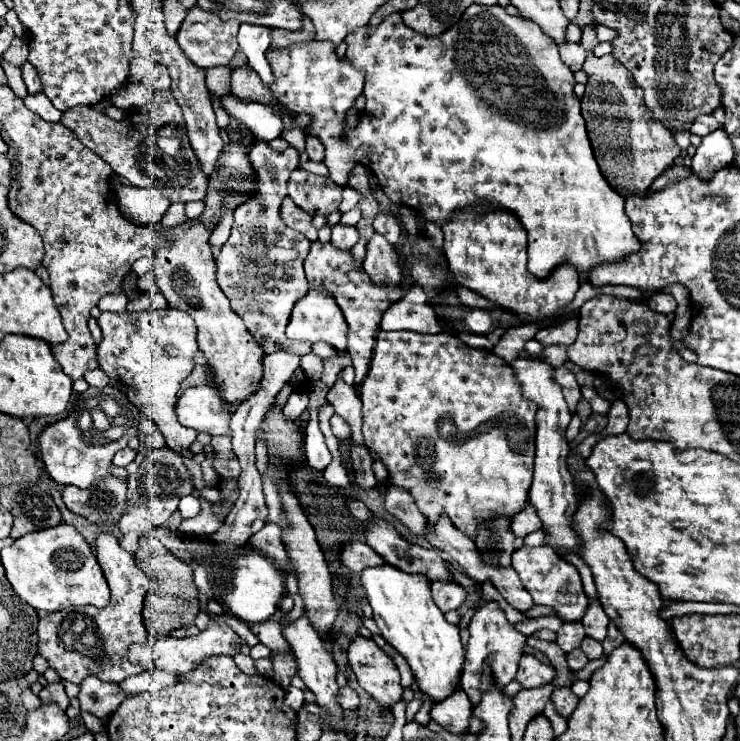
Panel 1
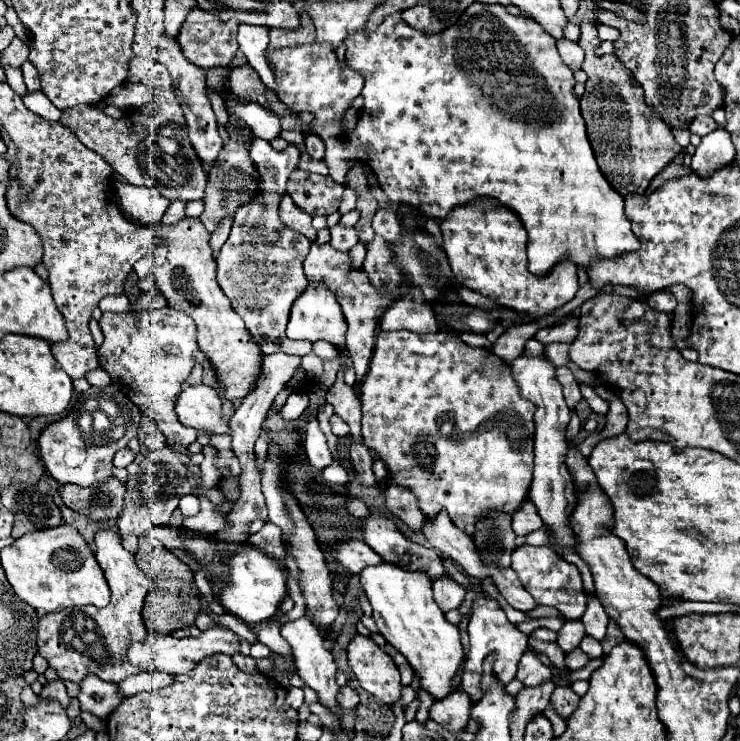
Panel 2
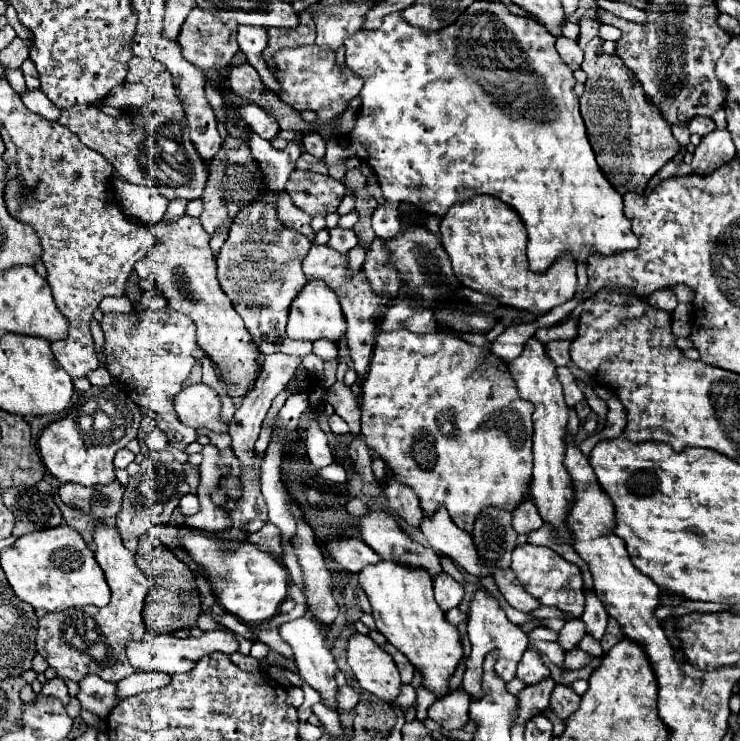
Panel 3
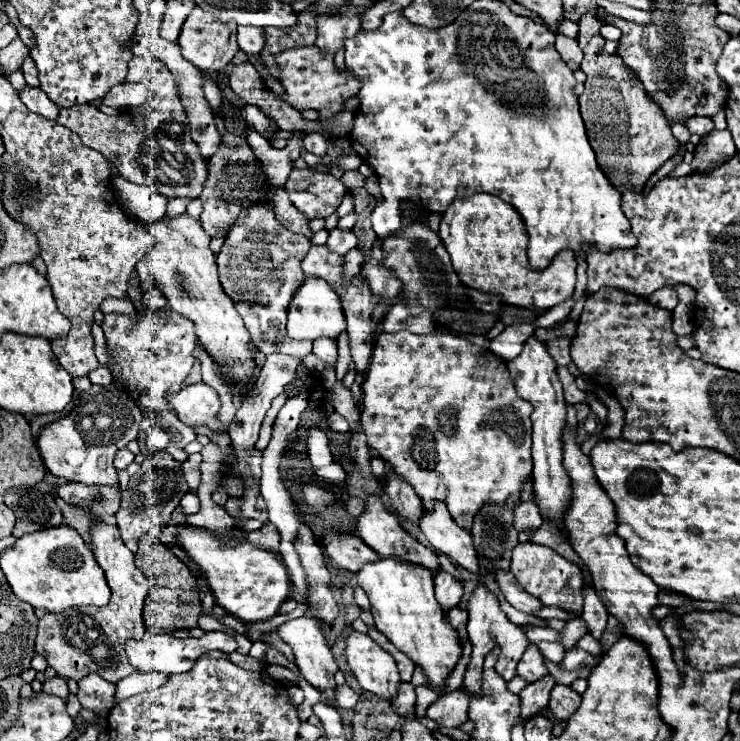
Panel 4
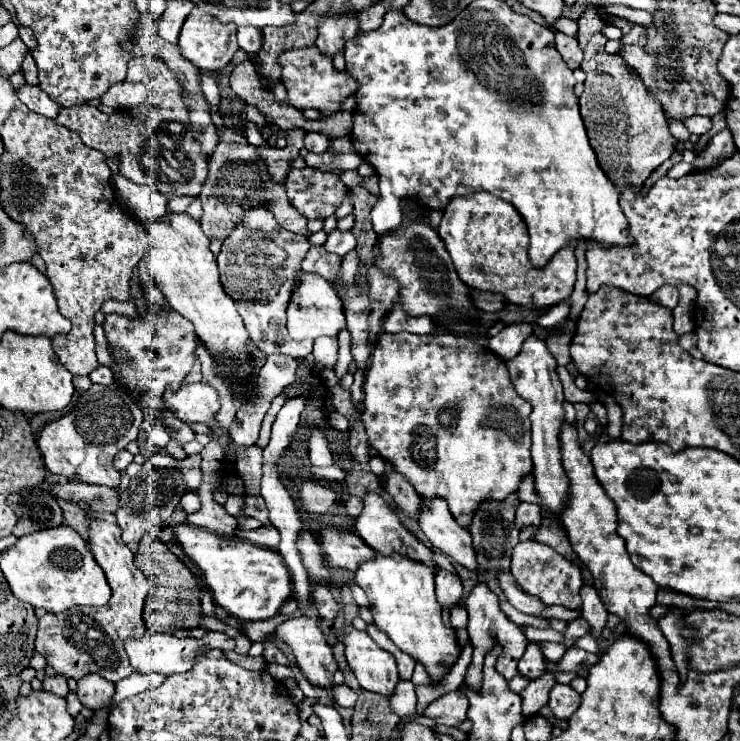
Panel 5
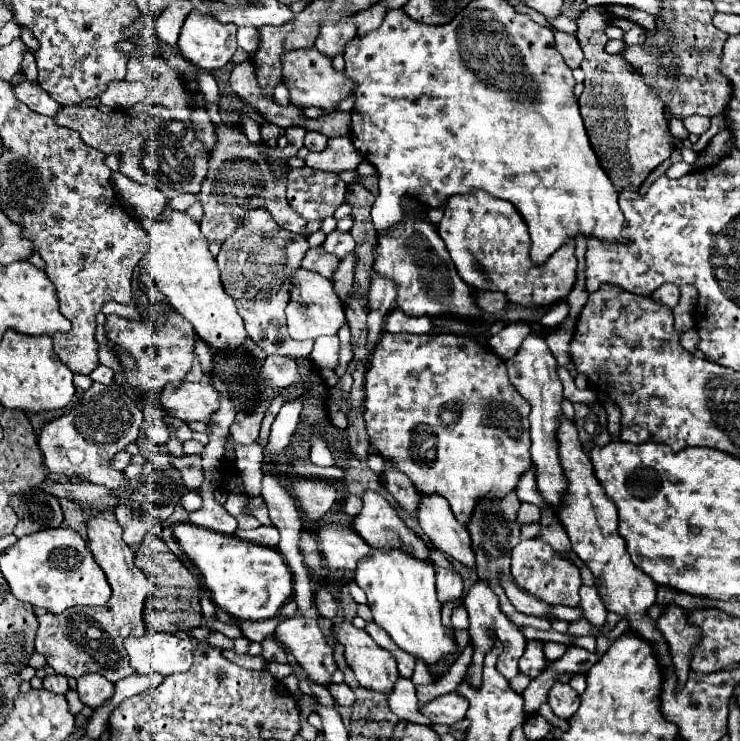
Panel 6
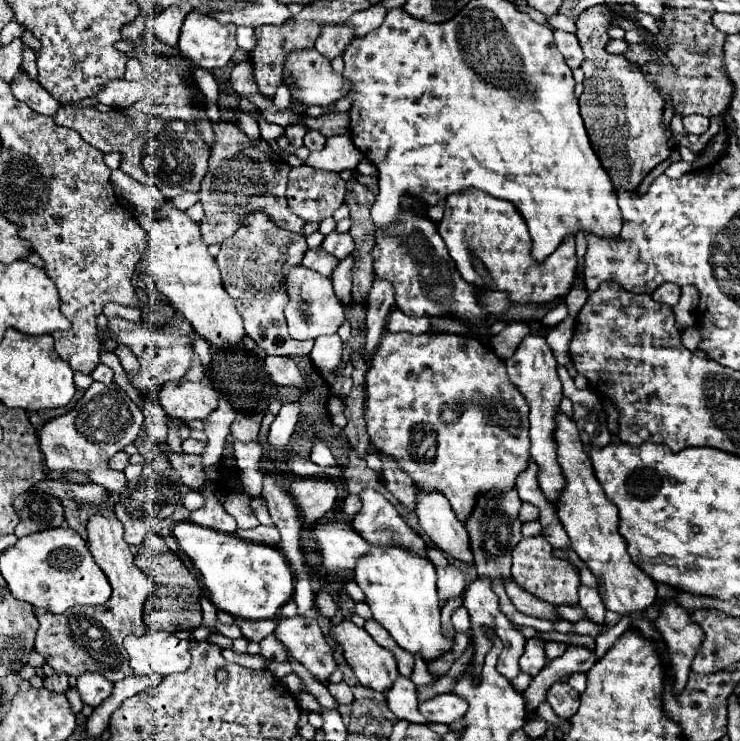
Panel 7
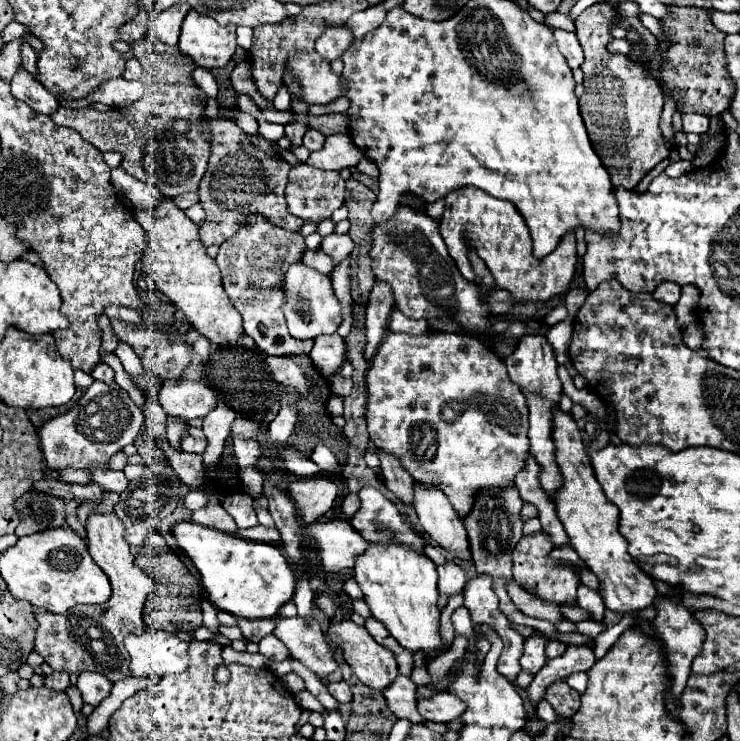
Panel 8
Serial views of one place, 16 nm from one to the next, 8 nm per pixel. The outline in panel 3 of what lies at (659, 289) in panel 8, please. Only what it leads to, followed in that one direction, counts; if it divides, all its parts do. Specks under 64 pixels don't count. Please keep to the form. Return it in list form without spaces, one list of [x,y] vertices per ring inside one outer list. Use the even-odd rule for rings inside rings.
[[[668,286],[668,288],[662,288],[662,290],[656,290],[656,292],[650,294],[646,300],[648,300],[648,304],[652,304],[654,308],[668,310],[668,312],[672,312],[672,310],[676,308],[676,304],[678,304],[676,294],[674,294],[674,290],[672,290],[670,286]]]

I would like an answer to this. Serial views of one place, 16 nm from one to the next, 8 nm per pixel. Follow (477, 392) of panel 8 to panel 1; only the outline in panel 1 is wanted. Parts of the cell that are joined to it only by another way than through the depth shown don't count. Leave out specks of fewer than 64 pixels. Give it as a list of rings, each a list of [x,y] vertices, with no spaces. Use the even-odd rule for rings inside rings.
[[[382,330],[378,334],[378,340],[376,340],[370,370],[364,378],[364,382],[360,384],[360,400],[362,400],[362,414],[364,414],[364,418],[362,418],[364,420],[364,424],[362,424],[364,444],[372,452],[376,452],[378,458],[388,468],[388,472],[392,472],[390,482],[394,486],[406,488],[408,492],[414,494],[420,512],[426,516],[426,520],[430,524],[436,522],[440,512],[446,512],[450,516],[452,524],[456,524],[456,528],[460,528],[464,534],[474,538],[478,522],[490,520],[494,514],[514,516],[516,512],[520,512],[526,506],[528,488],[532,484],[532,468],[534,468],[534,434],[536,434],[534,414],[536,414],[536,404],[532,404],[530,400],[524,400],[520,396],[520,384],[516,382],[510,364],[506,364],[504,360],[500,360],[500,358],[496,360],[496,356],[490,356],[490,372],[484,372],[484,368],[478,364],[476,350],[470,348],[468,344],[464,344],[454,334],[448,334],[448,332],[416,334],[416,332],[408,332],[408,330],[400,330],[400,332],[384,332]]]

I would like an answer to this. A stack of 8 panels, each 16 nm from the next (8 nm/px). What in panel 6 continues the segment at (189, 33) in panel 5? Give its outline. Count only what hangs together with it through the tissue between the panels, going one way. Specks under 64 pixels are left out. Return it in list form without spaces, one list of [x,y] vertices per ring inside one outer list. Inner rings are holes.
[[[190,12],[184,20],[180,40],[180,54],[202,70],[224,68],[236,52],[236,26],[220,24],[212,16]]]

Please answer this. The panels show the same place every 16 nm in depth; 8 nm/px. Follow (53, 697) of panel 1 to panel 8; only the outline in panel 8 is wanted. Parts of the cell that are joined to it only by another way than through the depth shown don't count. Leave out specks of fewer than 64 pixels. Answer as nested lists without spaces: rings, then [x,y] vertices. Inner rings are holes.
[[[62,670],[62,672],[52,672],[50,676],[46,676],[46,682],[44,682],[48,688],[52,690],[66,690],[66,686],[70,684],[70,672]]]

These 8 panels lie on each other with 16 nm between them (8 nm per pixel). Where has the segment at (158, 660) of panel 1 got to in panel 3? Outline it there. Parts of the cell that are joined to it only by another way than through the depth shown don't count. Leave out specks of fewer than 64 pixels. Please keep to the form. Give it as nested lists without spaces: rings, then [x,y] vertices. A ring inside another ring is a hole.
[[[210,630],[210,632],[204,632],[200,638],[176,638],[172,634],[152,634],[152,632],[146,632],[144,640],[140,642],[128,642],[126,644],[126,654],[128,654],[128,660],[134,668],[142,670],[142,672],[164,672],[164,674],[180,674],[180,672],[188,672],[190,668],[194,668],[194,664],[210,654],[210,652],[224,652],[224,654],[232,654],[238,650],[238,642],[236,642],[236,636],[228,630]]]

